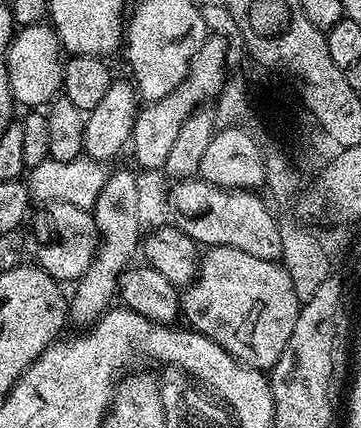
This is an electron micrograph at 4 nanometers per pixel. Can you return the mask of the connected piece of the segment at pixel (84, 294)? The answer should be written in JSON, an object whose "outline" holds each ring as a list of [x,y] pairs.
{"outline":[[[121,168],[106,177],[103,190],[91,209],[93,221],[96,222],[98,245],[93,255],[91,265],[74,283],[75,288],[68,301],[70,323],[86,328],[109,310],[114,303],[117,290],[117,281],[122,273],[134,261],[136,250],[138,253],[141,244],[141,190],[134,174]]]}

